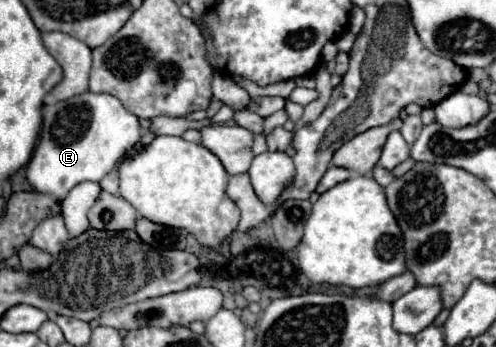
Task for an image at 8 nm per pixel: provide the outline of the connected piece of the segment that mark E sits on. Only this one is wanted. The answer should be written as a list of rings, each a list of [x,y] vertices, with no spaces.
[[[81,93],[75,95],[71,99],[53,103],[53,105],[43,105],[41,107],[41,115],[43,115],[43,127],[41,127],[41,135],[39,135],[39,143],[33,151],[31,161],[27,163],[27,181],[35,187],[35,191],[39,193],[47,193],[53,195],[57,201],[63,201],[67,197],[67,193],[83,181],[101,181],[113,167],[115,163],[139,141],[141,137],[141,127],[139,127],[139,119],[135,115],[131,115],[129,111],[125,111],[123,103],[113,97],[113,95],[97,95],[97,93]]]

